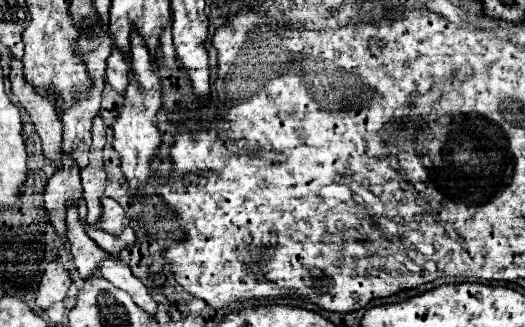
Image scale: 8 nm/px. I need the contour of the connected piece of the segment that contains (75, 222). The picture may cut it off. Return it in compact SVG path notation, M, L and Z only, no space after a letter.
M67 208L67 224L69 224L69 232L67 232L67 240L71 244L71 254L75 258L75 266L81 274L83 280L91 278L93 274L99 272L99 262L103 262L105 258L109 258L107 252L103 252L85 232L83 222L79 220L79 212L77 208Z

